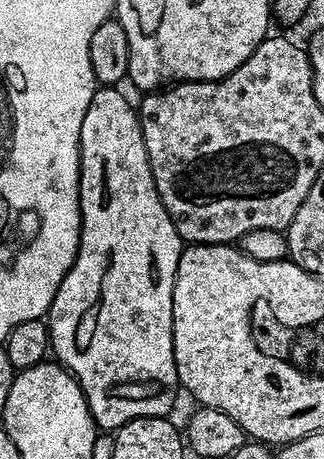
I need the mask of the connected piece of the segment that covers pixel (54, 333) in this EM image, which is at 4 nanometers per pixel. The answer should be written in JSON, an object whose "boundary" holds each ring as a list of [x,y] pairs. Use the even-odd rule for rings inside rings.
{"boundary":[[[101,86],[94,89],[91,106],[83,118],[83,126],[80,127],[80,202],[77,210],[81,213],[81,227],[78,231],[77,252],[73,257],[73,264],[62,276],[55,298],[51,302],[47,313],[47,325],[49,329],[49,343],[52,355],[56,363],[61,364],[74,376],[87,398],[89,413],[97,423],[98,429],[116,430],[122,428],[127,422],[135,418],[147,418],[148,416],[168,417],[173,403],[179,393],[179,381],[177,367],[175,366],[175,354],[170,351],[169,342],[169,291],[172,287],[170,280],[174,278],[178,270],[178,260],[183,251],[183,241],[170,215],[167,214],[162,200],[158,196],[157,187],[154,184],[154,176],[151,174],[149,155],[146,152],[146,144],[142,138],[142,128],[138,111],[129,104],[128,100],[113,86]]]}

